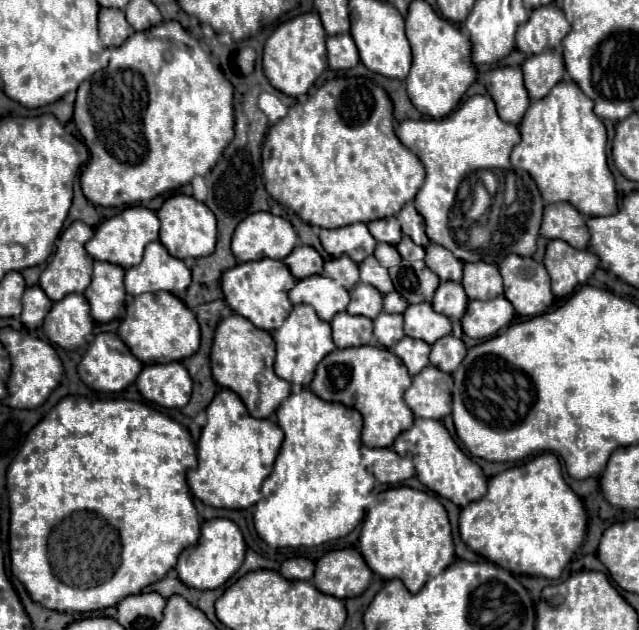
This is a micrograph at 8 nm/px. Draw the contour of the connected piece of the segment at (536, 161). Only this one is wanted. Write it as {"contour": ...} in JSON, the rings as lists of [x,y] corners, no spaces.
{"contour":[[[560,81],[548,97],[540,101],[532,101],[528,111],[524,113],[524,119],[520,123],[522,141],[512,149],[510,161],[516,169],[524,169],[530,173],[530,177],[536,181],[544,203],[558,203],[568,201],[572,203],[582,215],[614,215],[616,213],[616,185],[614,175],[608,169],[606,159],[606,127],[604,123],[594,115],[592,101],[580,93],[580,87],[574,81]]]}

